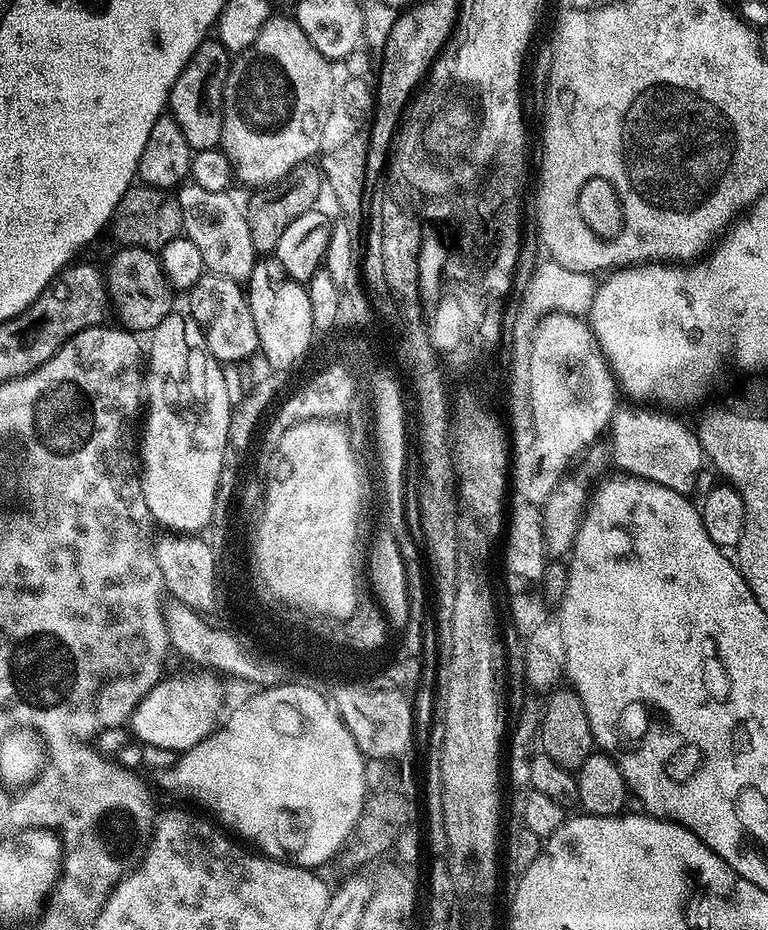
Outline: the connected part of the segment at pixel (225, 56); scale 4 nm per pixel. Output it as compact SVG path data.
M206 38L192 52L178 82L168 95L170 114L182 126L186 142L190 142L193 153L211 148L220 148L222 144L222 124L224 122L224 91L230 67L230 53L219 39Z

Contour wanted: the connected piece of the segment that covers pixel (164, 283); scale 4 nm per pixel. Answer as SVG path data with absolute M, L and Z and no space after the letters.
M127 246L121 247L119 250L121 252L109 262L108 272L106 268L106 286L111 299L114 301L115 307L117 304L120 308L120 318L127 331L137 334L151 333L153 328L160 325L174 311L174 304L172 304L173 284L168 280L168 275L164 273L164 267L160 264L160 257L155 251Z

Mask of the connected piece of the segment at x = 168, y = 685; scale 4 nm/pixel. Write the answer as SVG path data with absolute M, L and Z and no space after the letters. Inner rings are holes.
M208 670L188 671L192 672L184 672L181 676L165 675L132 711L130 732L140 744L179 754L190 751L216 731L225 711L221 677Z

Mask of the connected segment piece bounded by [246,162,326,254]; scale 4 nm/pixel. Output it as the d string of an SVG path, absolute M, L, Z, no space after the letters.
M305 162L294 166L280 180L273 184L266 184L255 189L256 192L246 203L246 215L250 226L250 238L254 238L254 246L257 253L275 253L278 246L278 238L282 238L286 226L294 222L302 214L313 211L317 207L316 199L320 196L320 191L326 188L325 176L322 173L319 163Z

